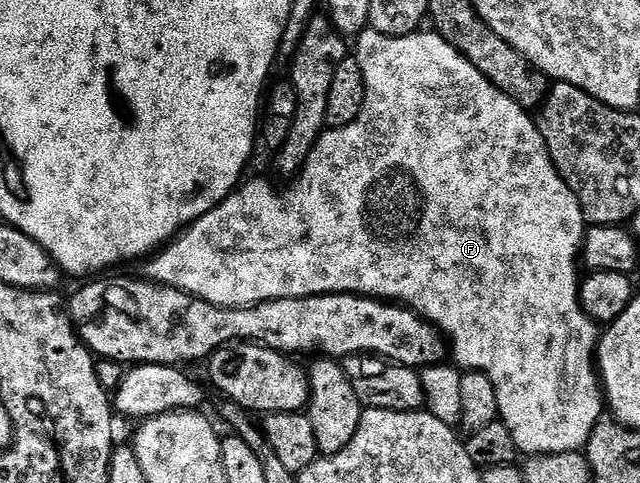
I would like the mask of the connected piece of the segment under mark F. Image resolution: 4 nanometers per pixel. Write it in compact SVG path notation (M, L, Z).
M365 30L355 37L354 55L362 66L366 86L362 114L358 114L358 118L345 128L329 127L322 133L314 150L310 150L310 158L306 158L299 176L291 181L292 188L284 193L280 193L268 180L249 179L241 183L213 212L207 212L189 225L177 239L159 249L147 261L147 279L168 284L171 288L182 288L197 300L223 308L253 308L267 300L323 296L325 292L354 292L357 296L395 302L412 309L423 320L439 328L450 349L451 363L456 368L464 372L481 372L490 378L490 382L494 382L499 419L510 430L520 454L529 457L581 451L587 445L594 426L606 412L604 389L596 367L598 325L582 310L582 276L576 273L576 264L578 268L582 260L586 231L584 211L570 186L566 186L566 182L557 174L548 147L536 128L535 119L516 99L495 88L435 30L424 31L417 30L408 36L383 36Z

